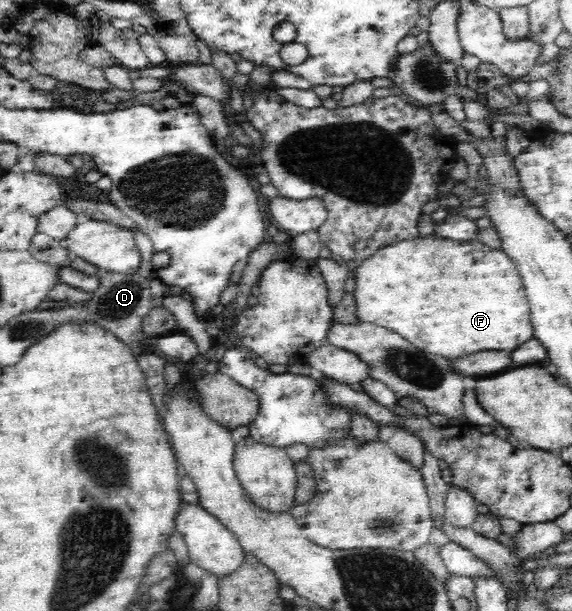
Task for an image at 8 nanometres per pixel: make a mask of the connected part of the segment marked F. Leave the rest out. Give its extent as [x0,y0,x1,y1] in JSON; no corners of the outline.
[352,235,533,358]

